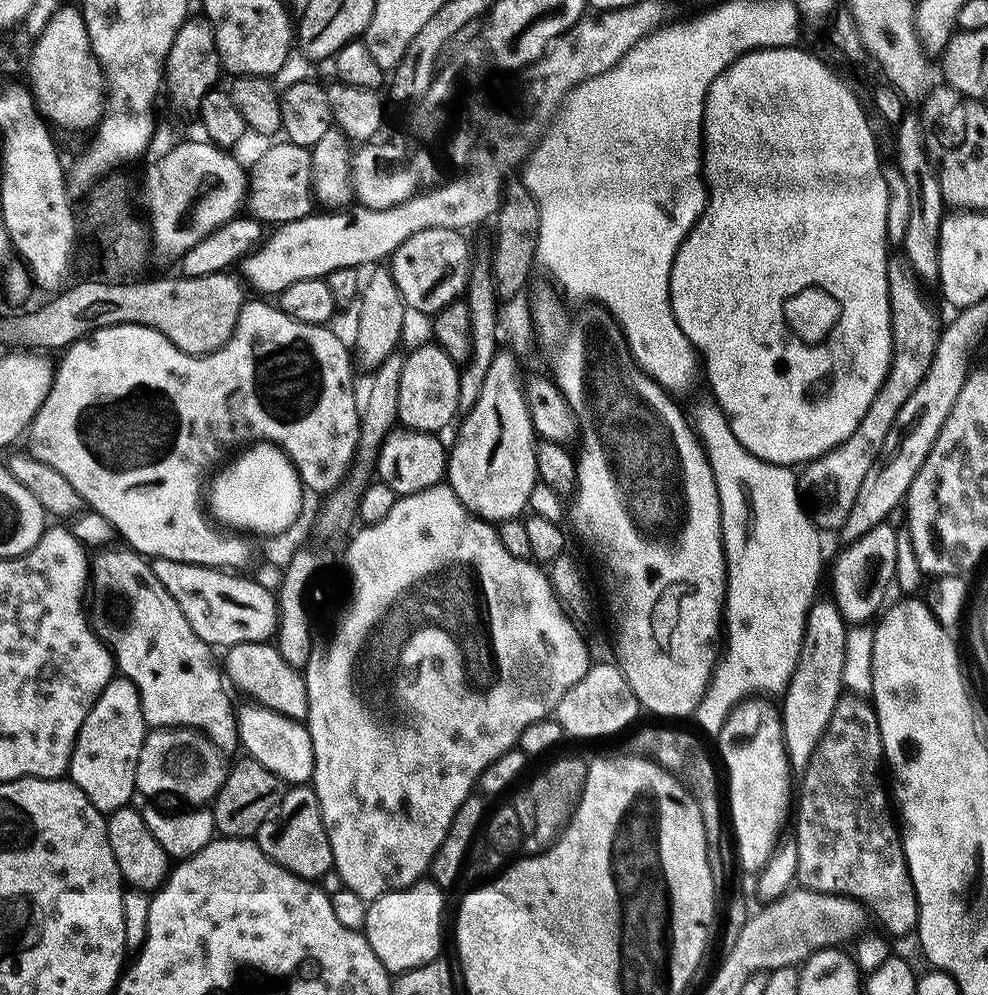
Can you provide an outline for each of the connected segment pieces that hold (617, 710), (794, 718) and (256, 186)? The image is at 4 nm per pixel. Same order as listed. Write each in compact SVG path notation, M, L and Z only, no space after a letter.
M615 663L599 664L587 669L581 675L580 681L559 697L560 705L556 708L554 720L565 737L573 736L576 740L604 740L607 736L618 735L619 732L627 733L633 727L631 724L642 716L638 698L624 673Z
M817 597L808 614L807 632L804 635L799 665L784 693L784 706L782 704L780 708L784 741L793 771L807 771L808 764L832 720L837 702L843 695L848 634L848 624L833 597Z
M287 142L276 144L250 172L247 211L265 226L281 226L313 215L312 152Z

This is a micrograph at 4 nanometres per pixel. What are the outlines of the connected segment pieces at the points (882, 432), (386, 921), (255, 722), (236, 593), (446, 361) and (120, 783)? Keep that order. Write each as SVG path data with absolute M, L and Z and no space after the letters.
M893 255L888 261L888 298L892 315L892 355L888 366L888 376L878 390L870 410L866 410L866 418L858 426L858 430L846 443L838 446L833 452L819 456L811 461L802 472L802 488L812 495L816 503L814 519L817 528L825 533L839 533L846 526L855 503L858 502L859 491L866 482L876 461L880 459L881 448L890 436L899 411L902 410L910 396L926 378L927 372L934 362L935 350L939 345L942 331L940 316L930 301L924 298L920 289L921 281L917 279L903 255Z
M425 878L419 884L388 892L367 905L362 931L370 942L370 950L378 954L378 962L393 977L404 976L430 962L441 959L444 948L445 889Z
M251 706L238 716L238 740L249 752L251 759L267 772L273 772L281 782L288 786L304 786L315 777L316 759L314 742L303 723L270 712L266 708Z
M155 560L152 565L155 576L182 608L191 629L208 645L227 650L234 645L267 641L266 624L277 611L278 598L265 583L221 569L199 567L197 564Z
M429 342L404 361L402 382L400 383L399 423L409 432L425 434L443 433L443 428L452 424L452 419L460 416L459 382L461 369L437 346Z
M113 679L100 695L72 750L70 780L86 793L100 812L111 814L129 807L137 795L136 771L146 739L144 707L131 680Z

